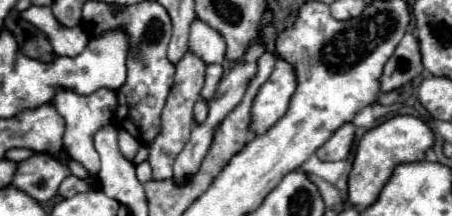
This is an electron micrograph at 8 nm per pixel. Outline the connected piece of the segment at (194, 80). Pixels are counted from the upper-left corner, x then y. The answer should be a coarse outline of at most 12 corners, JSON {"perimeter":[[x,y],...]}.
{"perimeter":[[190,51],[176,63],[162,133],[148,145],[154,181],[172,163],[194,125],[192,107],[206,63]]}

